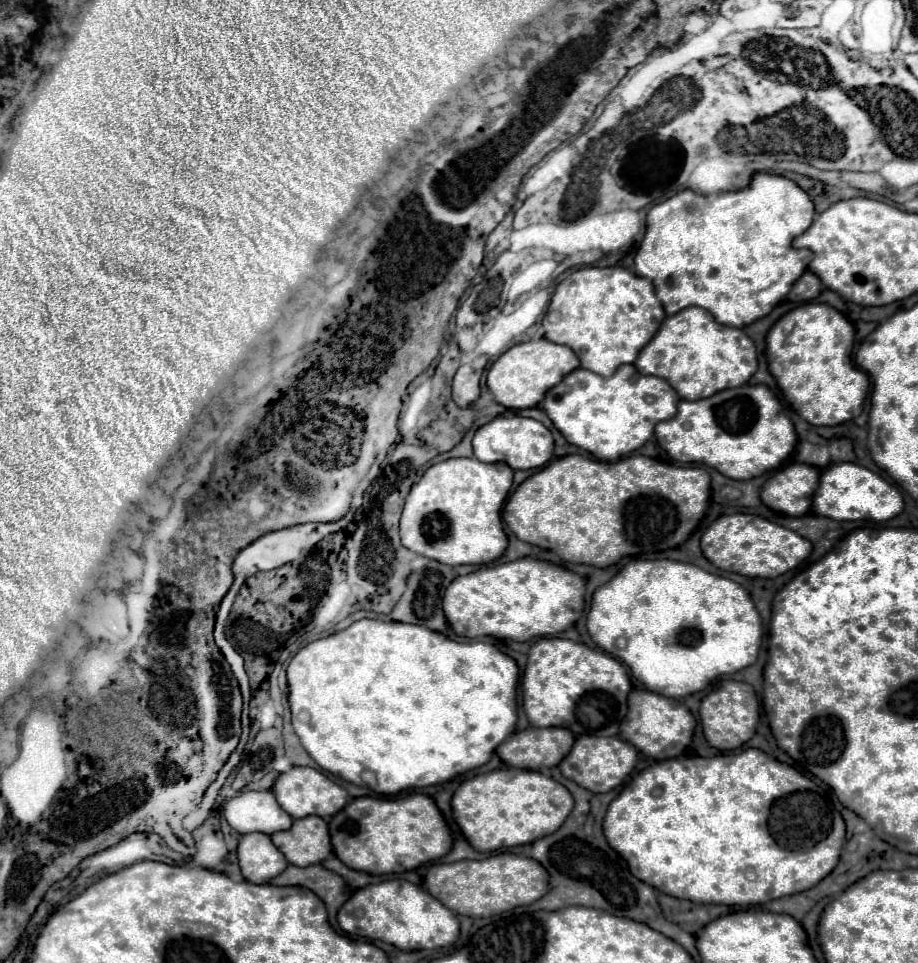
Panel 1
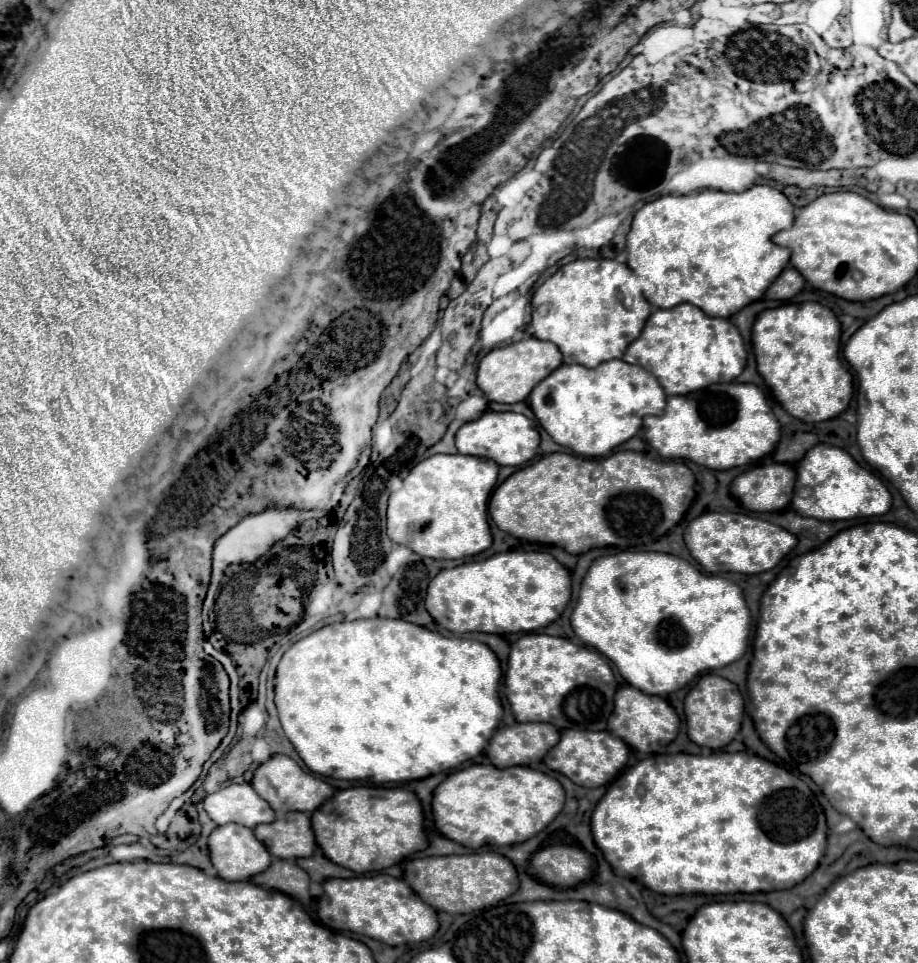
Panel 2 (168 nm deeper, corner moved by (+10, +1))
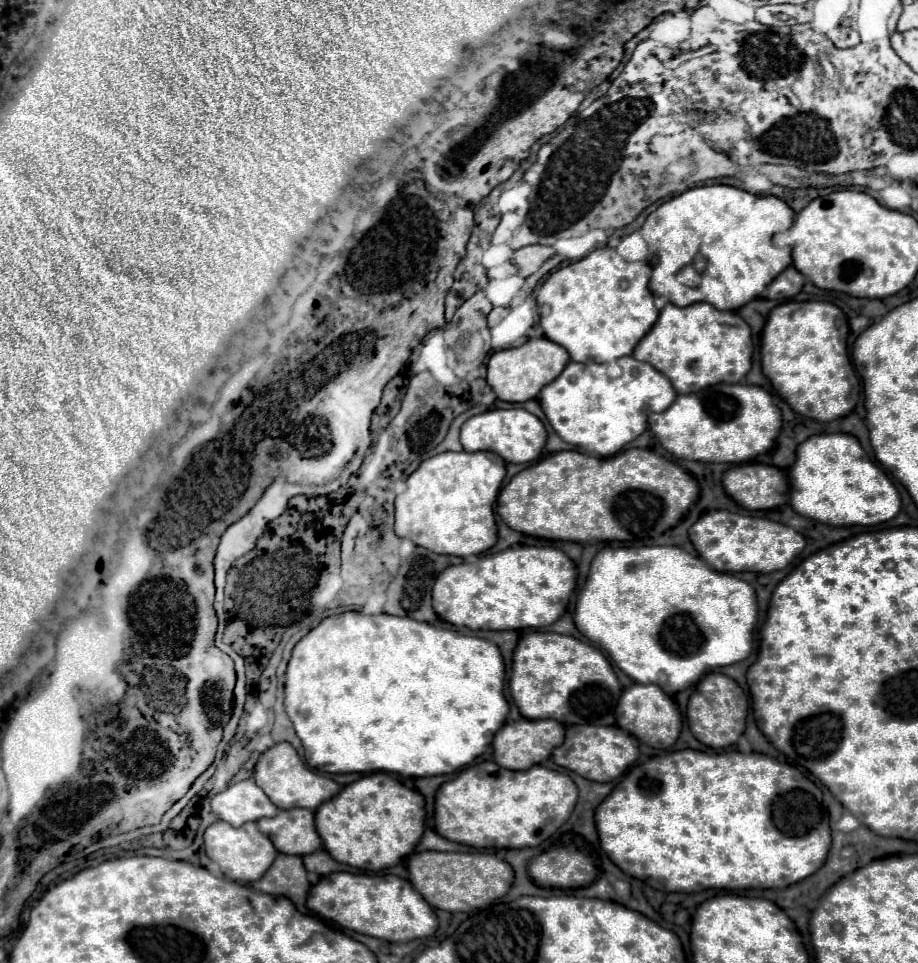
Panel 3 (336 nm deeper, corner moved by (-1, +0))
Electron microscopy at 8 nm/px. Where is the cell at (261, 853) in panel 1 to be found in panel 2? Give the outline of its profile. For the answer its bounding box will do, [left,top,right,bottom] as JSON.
[207,823,271,881]

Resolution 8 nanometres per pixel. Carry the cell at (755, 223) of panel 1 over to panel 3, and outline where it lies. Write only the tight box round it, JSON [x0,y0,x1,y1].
[640,184,794,310]

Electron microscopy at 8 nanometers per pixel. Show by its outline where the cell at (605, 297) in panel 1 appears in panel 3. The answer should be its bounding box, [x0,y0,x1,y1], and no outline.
[536,248,658,362]

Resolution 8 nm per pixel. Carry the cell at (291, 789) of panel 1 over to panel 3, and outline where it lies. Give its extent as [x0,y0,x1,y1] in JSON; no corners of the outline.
[254,742,340,810]

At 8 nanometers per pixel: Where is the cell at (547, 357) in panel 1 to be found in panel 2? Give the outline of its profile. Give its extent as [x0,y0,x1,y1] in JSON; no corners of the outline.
[477,337,563,403]

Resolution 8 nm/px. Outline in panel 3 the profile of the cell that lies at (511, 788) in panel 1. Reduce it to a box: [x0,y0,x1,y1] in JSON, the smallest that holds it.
[436,762,578,848]

